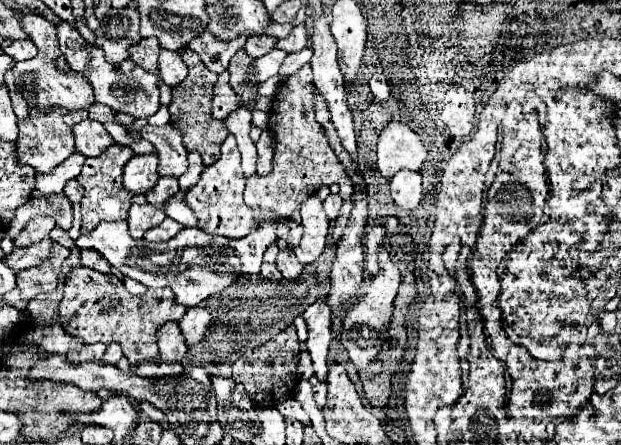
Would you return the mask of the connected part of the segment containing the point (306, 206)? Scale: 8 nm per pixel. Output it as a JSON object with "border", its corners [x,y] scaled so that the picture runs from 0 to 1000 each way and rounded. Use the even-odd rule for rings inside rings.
{"border":[[[498,440],[485,458],[485,508],[488,508],[488,530],[481,548],[472,557],[478,584],[491,598],[507,589],[507,580],[520,566],[523,557],[523,535],[530,521],[530,490],[520,472],[520,454],[514,440]]]}

